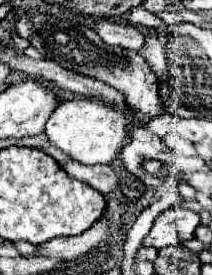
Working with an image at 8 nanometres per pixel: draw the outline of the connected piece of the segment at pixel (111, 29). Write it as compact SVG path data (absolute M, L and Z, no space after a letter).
M108 19L98 21L92 27L92 31L96 31L100 35L100 39L104 39L108 45L120 45L124 49L138 51L144 43L144 35L136 27L116 23L116 21L108 21Z

